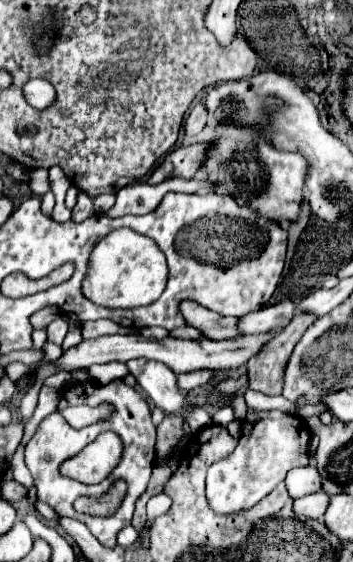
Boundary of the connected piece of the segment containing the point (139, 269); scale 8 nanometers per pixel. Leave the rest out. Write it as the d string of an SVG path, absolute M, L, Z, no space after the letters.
M130 228L112 230L98 242L90 256L90 270L82 282L82 292L92 302L106 308L134 308L144 306L160 298L166 288L168 266L158 244L140 232Z

